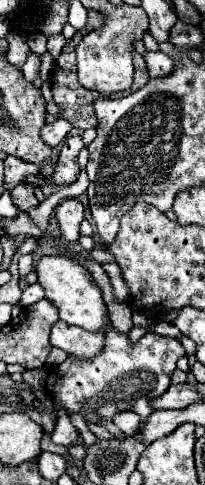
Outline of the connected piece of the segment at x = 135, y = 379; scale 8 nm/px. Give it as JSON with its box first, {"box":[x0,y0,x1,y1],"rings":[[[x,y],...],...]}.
{"box":[46,330,184,422],"rings":[[[110,330],[106,332],[104,348],[98,356],[90,360],[68,356],[60,366],[50,370],[46,386],[56,404],[62,404],[68,412],[82,414],[86,422],[96,422],[96,414],[110,420],[112,414],[120,410],[134,410],[146,418],[152,412],[152,408],[148,408],[148,400],[168,390],[170,374],[174,372],[180,356],[184,356],[184,348],[174,338],[148,332],[130,346],[128,334]]]}

